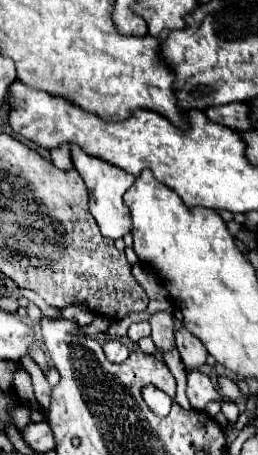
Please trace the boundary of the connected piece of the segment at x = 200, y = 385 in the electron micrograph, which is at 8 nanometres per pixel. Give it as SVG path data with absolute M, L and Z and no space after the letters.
M190 370L188 372L186 394L188 394L188 400L190 400L192 408L196 408L196 410L204 410L204 406L212 400L224 402L222 396L216 392L216 386L212 384L210 376L200 372L200 370Z

